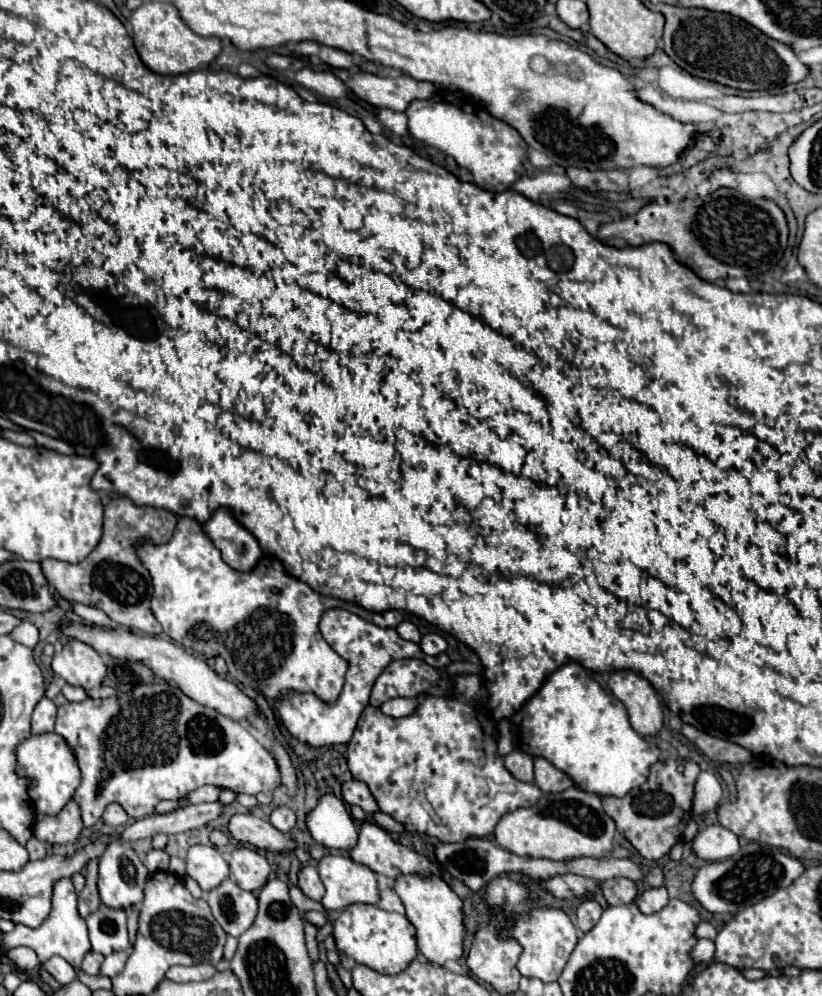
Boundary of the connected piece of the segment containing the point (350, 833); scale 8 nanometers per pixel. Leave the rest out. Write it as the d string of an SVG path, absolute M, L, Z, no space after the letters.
M334 794L320 796L316 808L306 814L310 836L332 850L350 850L358 842L358 830L344 804Z

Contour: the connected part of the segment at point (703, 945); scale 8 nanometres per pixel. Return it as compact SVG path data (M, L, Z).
M698 940L694 944L694 948L690 950L690 958L696 962L696 964L710 964L712 958L714 958L714 942L712 940Z

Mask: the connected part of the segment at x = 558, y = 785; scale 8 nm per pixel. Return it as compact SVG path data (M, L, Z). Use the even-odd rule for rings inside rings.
M534 758L534 782L542 792L564 792L572 780L544 758Z

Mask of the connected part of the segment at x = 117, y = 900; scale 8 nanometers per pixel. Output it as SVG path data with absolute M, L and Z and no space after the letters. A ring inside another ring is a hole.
M110 842L100 858L100 898L110 908L130 908L142 902L148 870L130 844Z

